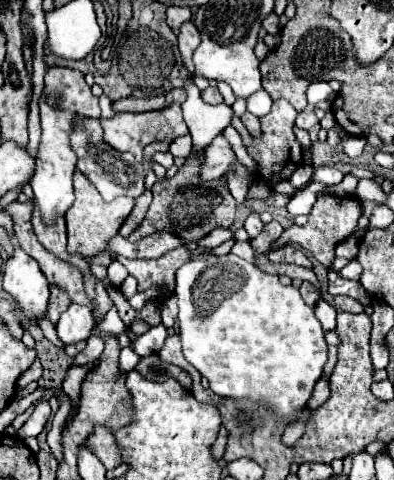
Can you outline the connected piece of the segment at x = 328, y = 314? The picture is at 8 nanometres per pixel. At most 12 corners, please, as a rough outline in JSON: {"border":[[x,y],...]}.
{"border":[[325,299],[315,305],[323,331],[335,329],[335,307]]}

